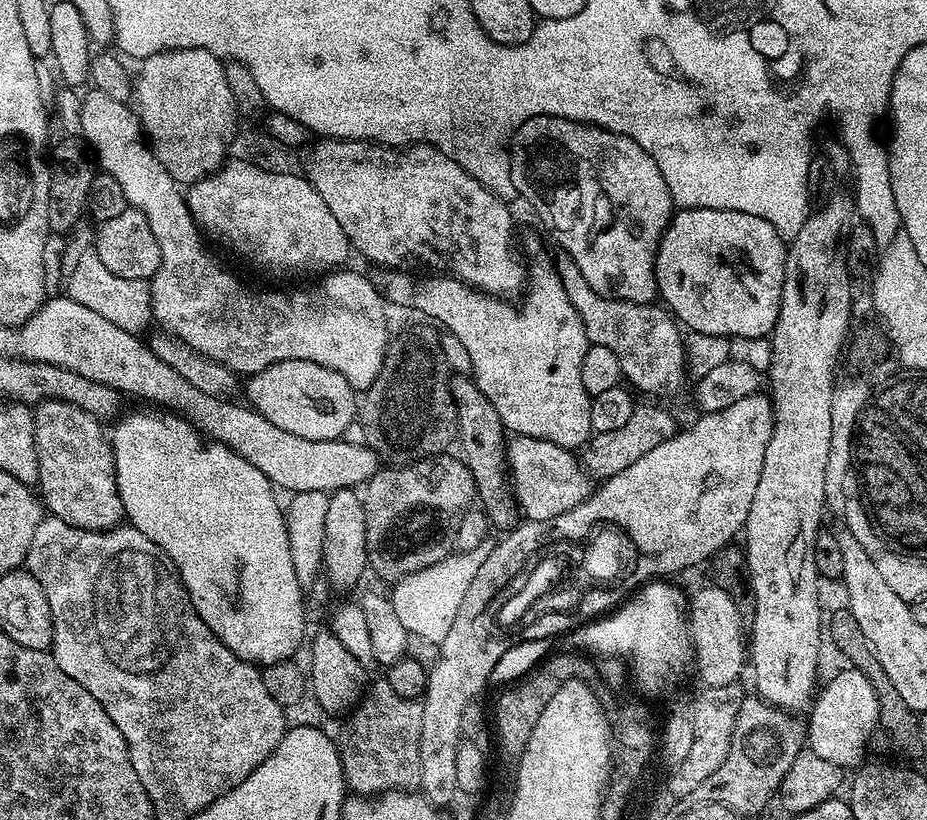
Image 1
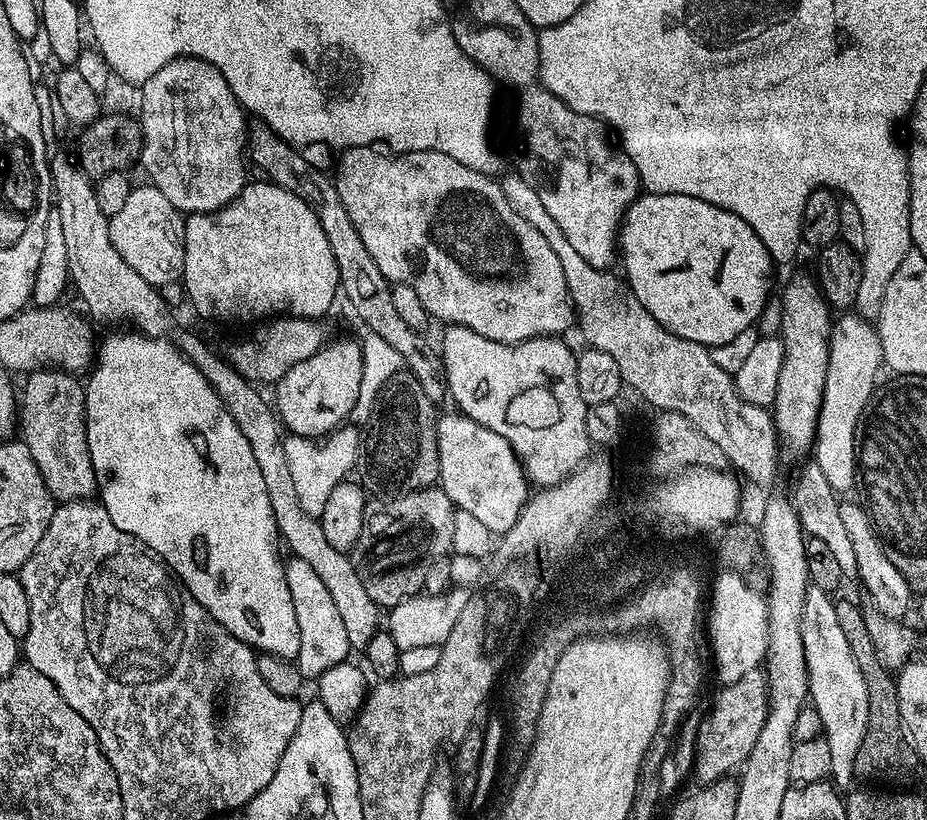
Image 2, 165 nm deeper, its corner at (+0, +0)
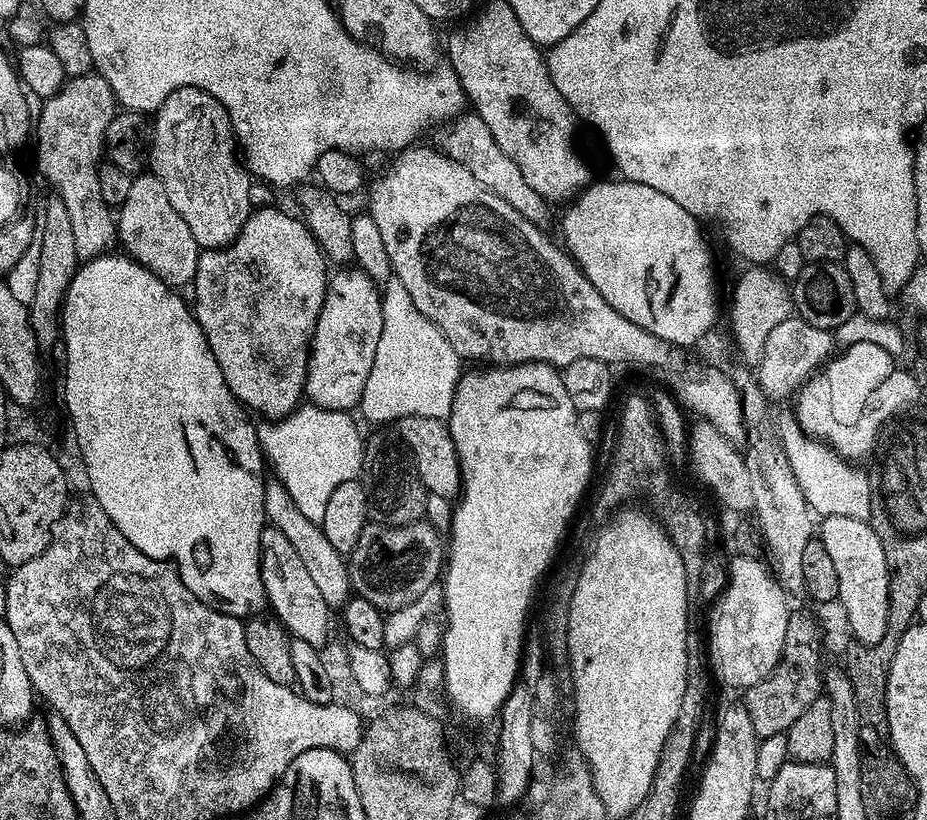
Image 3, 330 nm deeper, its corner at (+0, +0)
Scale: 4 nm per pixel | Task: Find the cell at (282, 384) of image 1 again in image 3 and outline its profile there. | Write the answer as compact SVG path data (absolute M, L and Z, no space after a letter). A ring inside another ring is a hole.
M357 266L333 271L308 354L304 396L320 408L351 413L352 407L363 401L378 338L382 338L382 292L378 284Z

